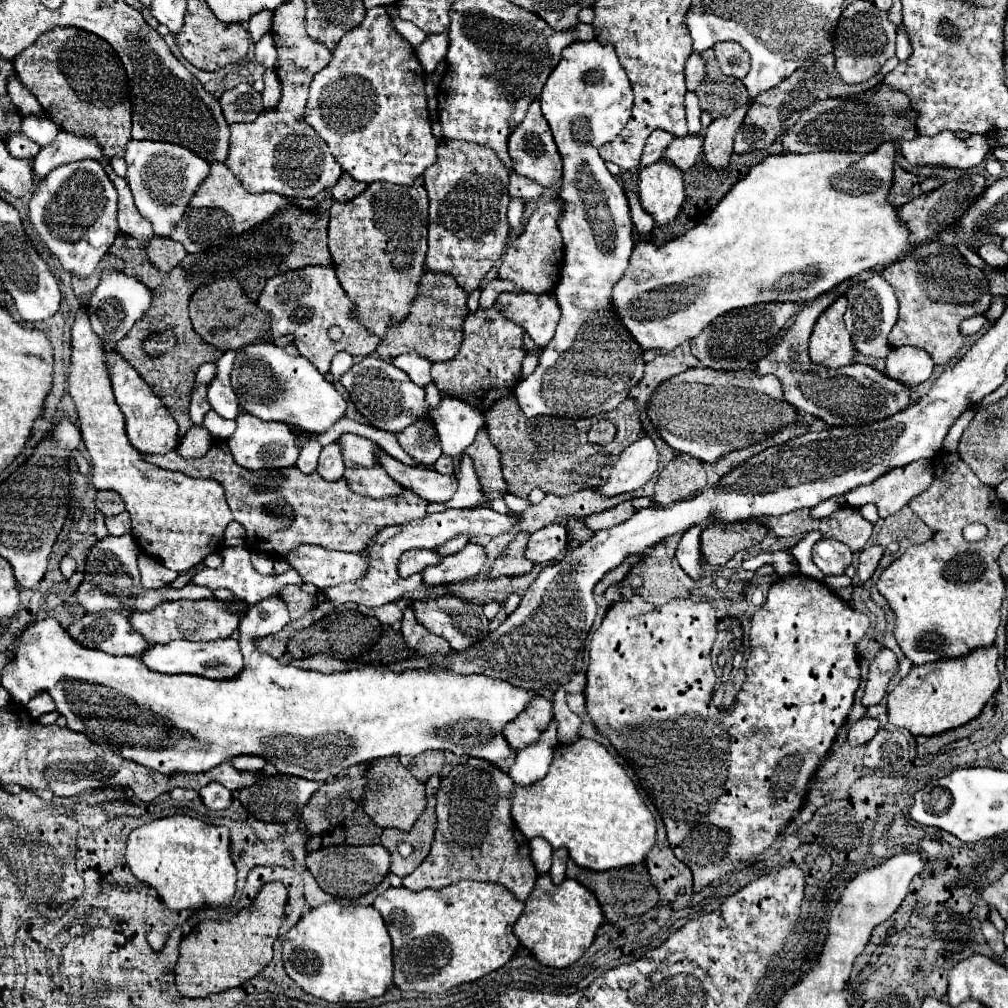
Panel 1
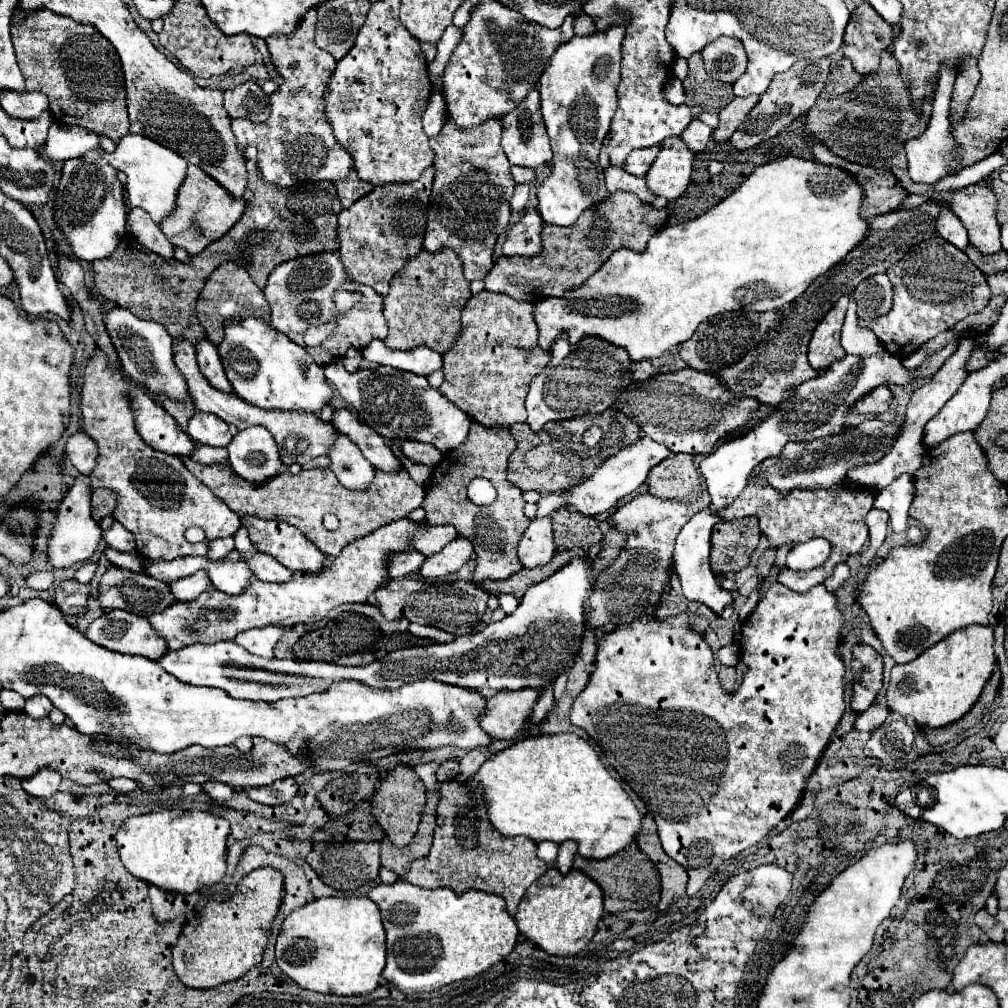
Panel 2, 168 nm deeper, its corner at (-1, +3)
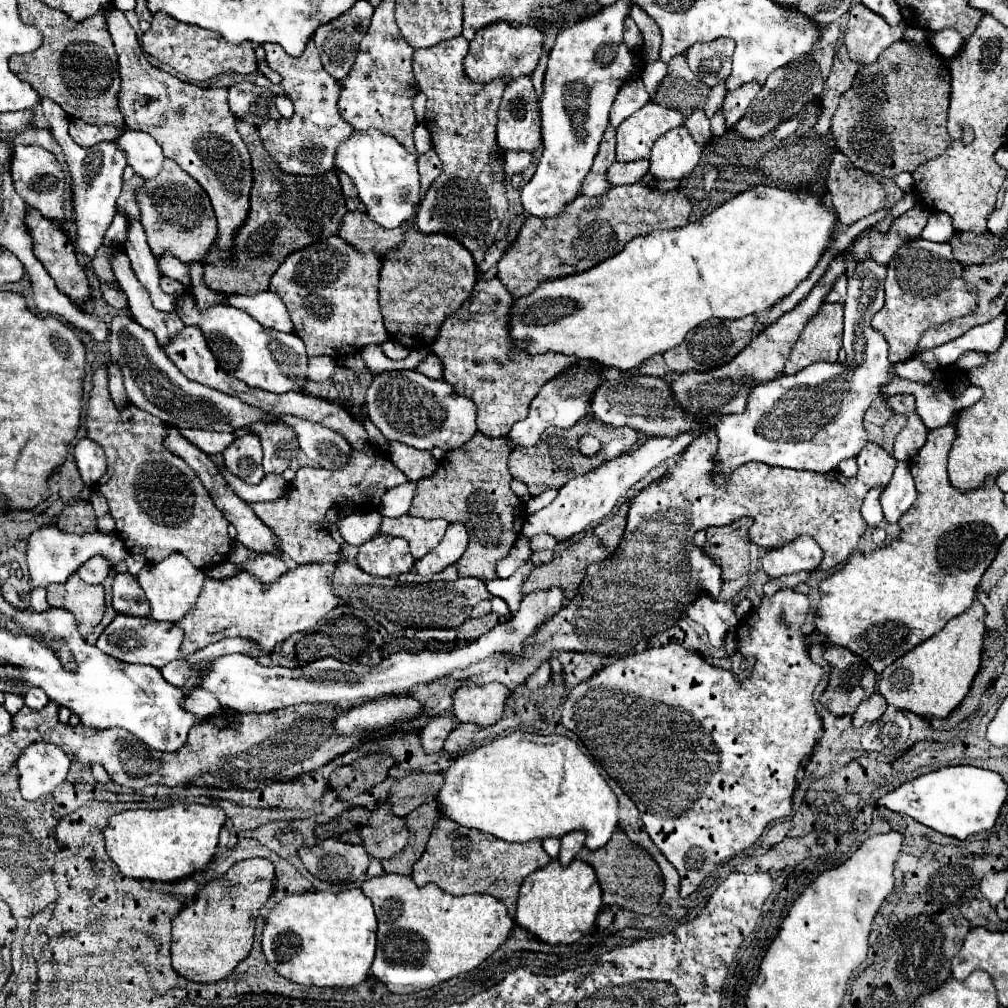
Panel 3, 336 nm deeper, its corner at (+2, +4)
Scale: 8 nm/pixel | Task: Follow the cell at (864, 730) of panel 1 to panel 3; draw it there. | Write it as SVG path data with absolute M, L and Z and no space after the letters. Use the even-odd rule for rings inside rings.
M873 693L869 699L865 699L865 701L857 707L857 711L855 711L855 715L853 715L853 725L855 725L855 727L869 725L869 723L877 721L877 719L883 715L885 709L887 709L885 699L883 699L879 693Z

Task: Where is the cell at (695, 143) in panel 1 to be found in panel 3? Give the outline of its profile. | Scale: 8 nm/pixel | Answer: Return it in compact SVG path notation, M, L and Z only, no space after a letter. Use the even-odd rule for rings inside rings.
M693 111L693 113L687 117L685 127L689 129L691 137L693 137L699 145L705 145L705 143L711 139L709 119L705 117L705 113L703 113L703 111Z

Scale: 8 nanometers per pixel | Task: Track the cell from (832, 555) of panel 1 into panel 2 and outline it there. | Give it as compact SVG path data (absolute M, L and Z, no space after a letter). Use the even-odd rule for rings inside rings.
M812 538L808 542L796 544L786 556L786 568L792 570L814 570L826 562L830 556L830 542L824 538Z

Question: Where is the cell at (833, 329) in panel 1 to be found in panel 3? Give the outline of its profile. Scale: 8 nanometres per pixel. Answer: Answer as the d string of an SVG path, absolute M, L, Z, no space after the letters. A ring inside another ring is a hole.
M823 303L821 311L815 315L815 319L809 321L799 341L795 343L783 373L793 375L817 361L837 361L841 337L843 337L843 305Z

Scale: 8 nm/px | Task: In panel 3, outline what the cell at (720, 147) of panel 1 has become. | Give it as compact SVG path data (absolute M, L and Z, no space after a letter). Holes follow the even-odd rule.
M747 83L745 87L739 87L737 91L729 91L725 101L723 101L723 117L727 129L731 129L747 111L749 103L755 99L759 93L759 83Z

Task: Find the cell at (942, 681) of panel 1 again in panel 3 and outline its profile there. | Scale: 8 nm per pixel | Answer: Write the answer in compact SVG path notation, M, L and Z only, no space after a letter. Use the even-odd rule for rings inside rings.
M977 601L965 615L959 615L941 631L929 639L929 643L921 643L909 655L891 663L877 683L879 693L885 701L901 711L911 711L921 717L935 717L945 719L953 709L961 705L967 697L971 683L981 669L981 653L983 653L983 639L985 639L985 607Z

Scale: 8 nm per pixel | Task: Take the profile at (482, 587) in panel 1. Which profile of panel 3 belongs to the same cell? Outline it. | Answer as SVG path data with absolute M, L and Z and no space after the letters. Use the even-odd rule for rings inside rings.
M587 531L577 543L563 549L551 563L543 563L531 569L529 577L523 581L521 593L533 593L549 587L577 589L585 577L585 571L593 563L601 563L609 553L597 543L593 531Z

